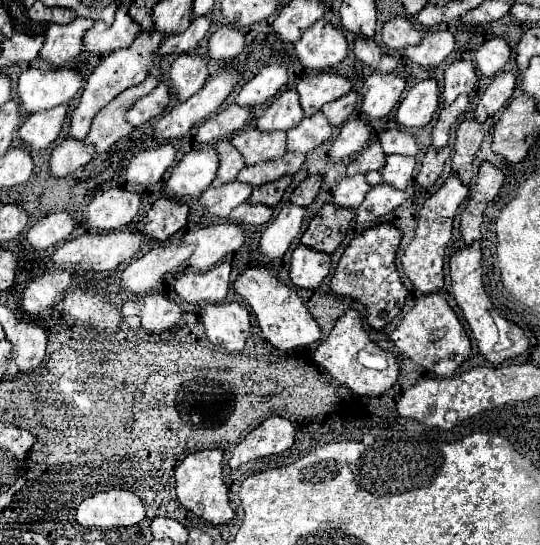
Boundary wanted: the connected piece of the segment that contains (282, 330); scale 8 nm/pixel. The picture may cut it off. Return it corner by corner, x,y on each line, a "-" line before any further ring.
264,265
250,267
234,281
234,289
252,307
264,338
276,349
288,351
288,349
306,347
322,337
320,327
310,315
310,311
306,309
304,301
298,297
294,289
290,289
278,279
278,273
272,267
264,267

